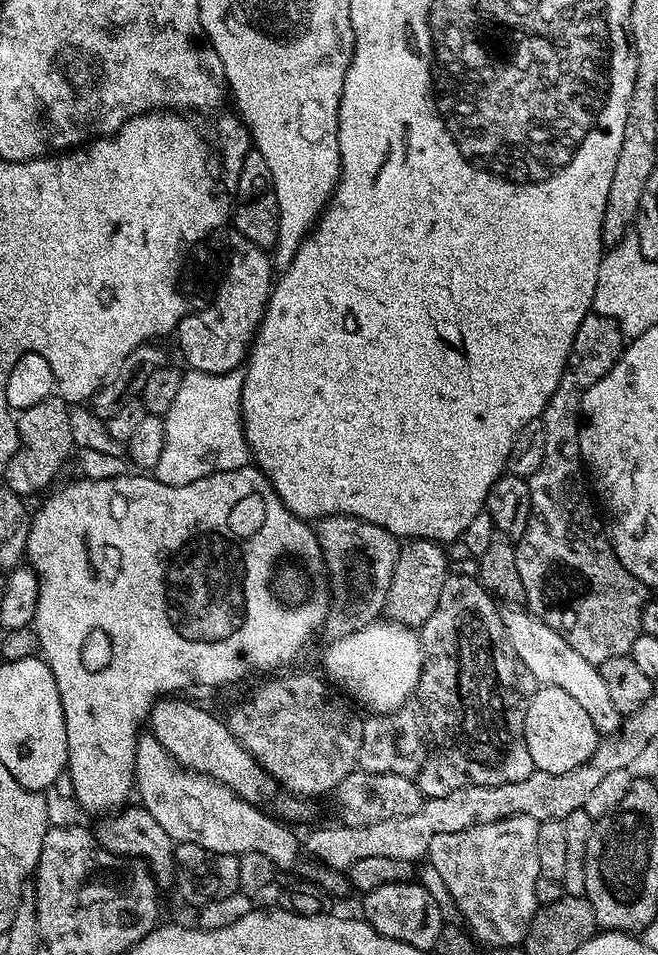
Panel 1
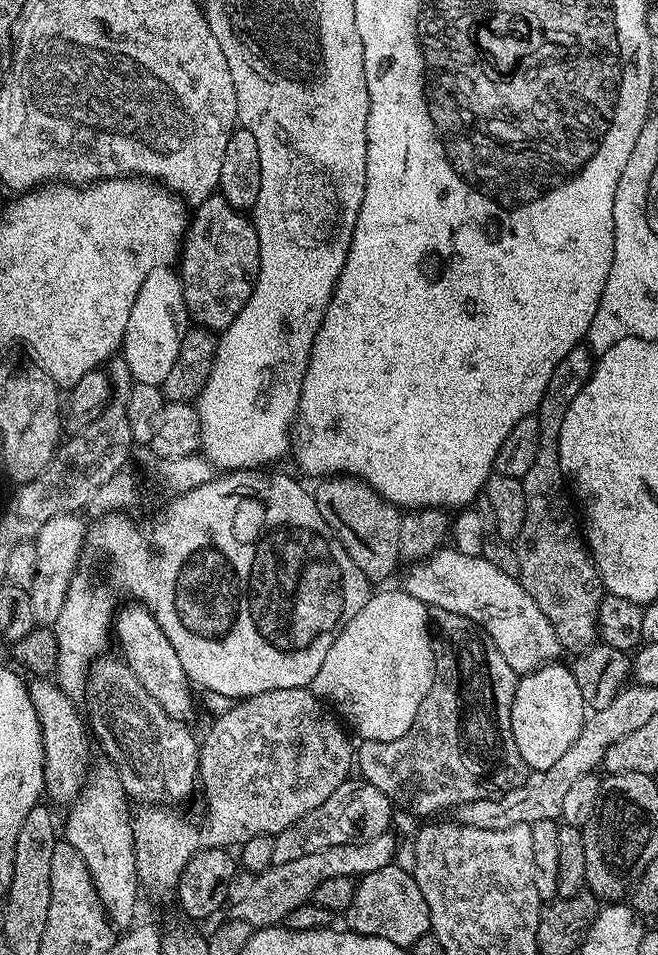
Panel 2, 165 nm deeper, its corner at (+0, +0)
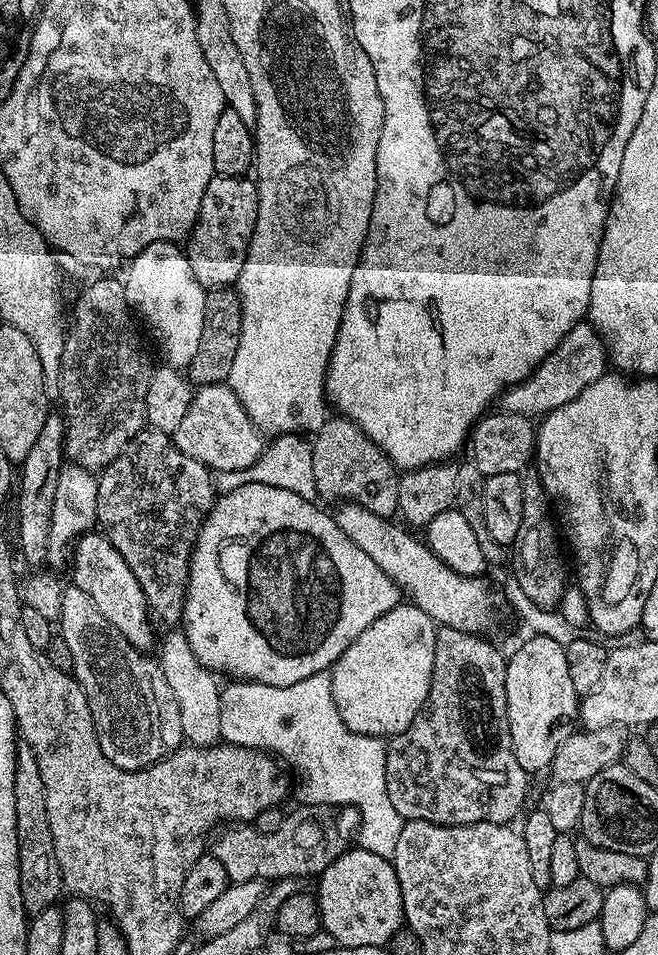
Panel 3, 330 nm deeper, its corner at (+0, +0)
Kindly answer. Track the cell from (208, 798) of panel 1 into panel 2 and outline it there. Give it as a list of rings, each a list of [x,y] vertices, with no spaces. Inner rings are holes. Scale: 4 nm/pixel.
[[[100,658],[88,673],[86,720],[93,737],[100,739],[111,767],[116,769],[125,792],[148,806],[176,806],[198,788],[200,746],[189,725],[170,718],[123,659]]]

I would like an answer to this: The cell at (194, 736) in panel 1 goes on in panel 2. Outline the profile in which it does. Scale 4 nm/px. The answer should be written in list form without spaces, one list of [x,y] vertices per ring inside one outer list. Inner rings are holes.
[[[128,602],[121,612],[119,609],[115,613],[114,640],[120,643],[119,655],[150,693],[150,698],[154,698],[154,702],[158,702],[158,706],[162,706],[170,718],[191,721],[194,685],[188,679],[186,670],[182,670],[182,661],[174,650],[174,642],[162,634],[162,626],[158,626],[154,614],[150,614],[150,610],[139,602]]]

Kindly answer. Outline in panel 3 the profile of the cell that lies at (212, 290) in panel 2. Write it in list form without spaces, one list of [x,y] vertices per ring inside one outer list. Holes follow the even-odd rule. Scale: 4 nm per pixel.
[[[247,175],[222,176],[210,178],[210,186],[206,186],[206,194],[202,194],[202,206],[198,210],[196,225],[192,227],[186,240],[186,255],[193,277],[205,288],[227,288],[235,285],[242,274],[242,266],[248,257],[250,238],[254,234],[254,226],[258,222],[258,190],[255,179]]]

